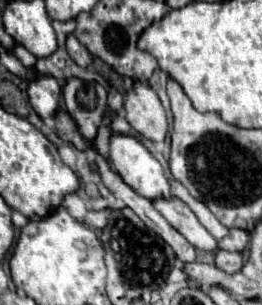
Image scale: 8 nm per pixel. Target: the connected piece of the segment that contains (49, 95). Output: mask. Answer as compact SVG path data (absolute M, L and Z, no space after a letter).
M40 76L28 86L30 104L36 110L36 114L46 120L54 118L60 104L60 84L52 76Z

